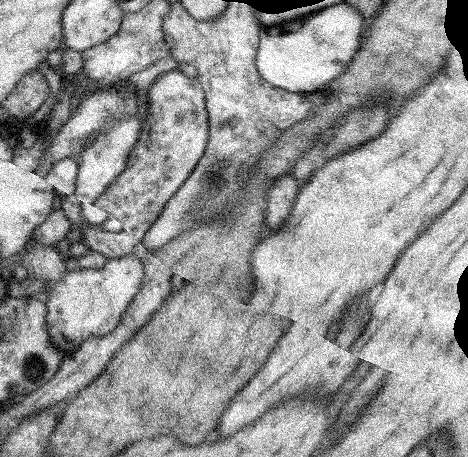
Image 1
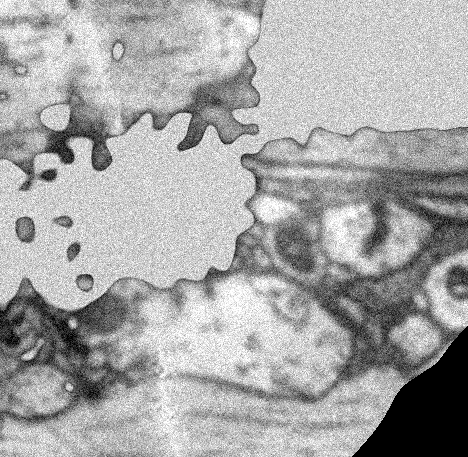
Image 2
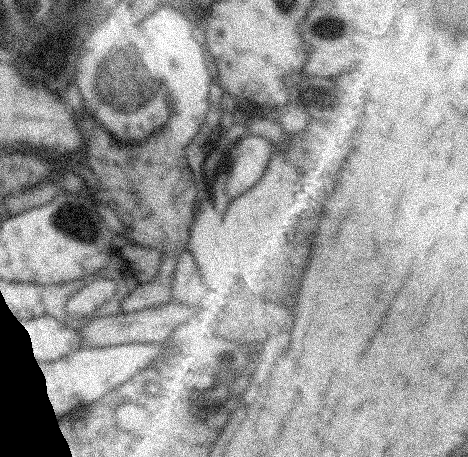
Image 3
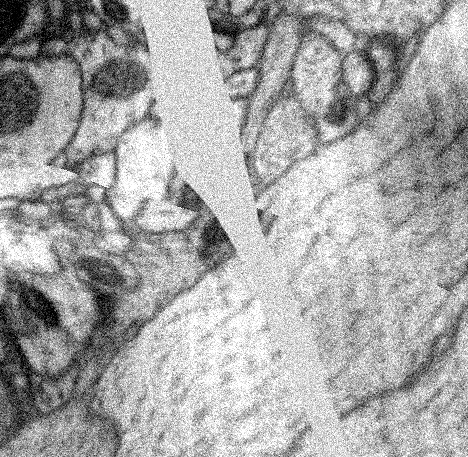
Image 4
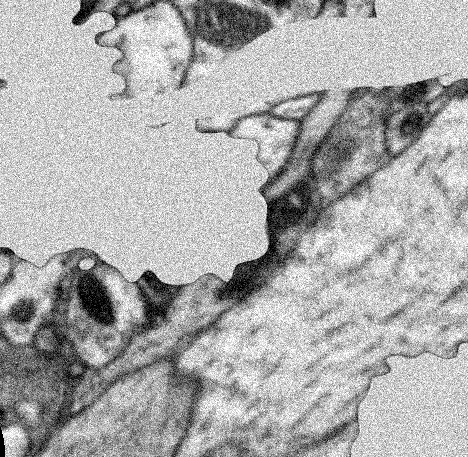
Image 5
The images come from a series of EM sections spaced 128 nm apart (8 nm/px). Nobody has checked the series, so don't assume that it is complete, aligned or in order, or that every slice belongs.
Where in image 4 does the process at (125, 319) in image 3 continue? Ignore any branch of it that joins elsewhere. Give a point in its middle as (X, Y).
(170, 258)

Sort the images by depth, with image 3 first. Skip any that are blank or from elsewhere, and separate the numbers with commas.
3, 4, 5, 2, 1

